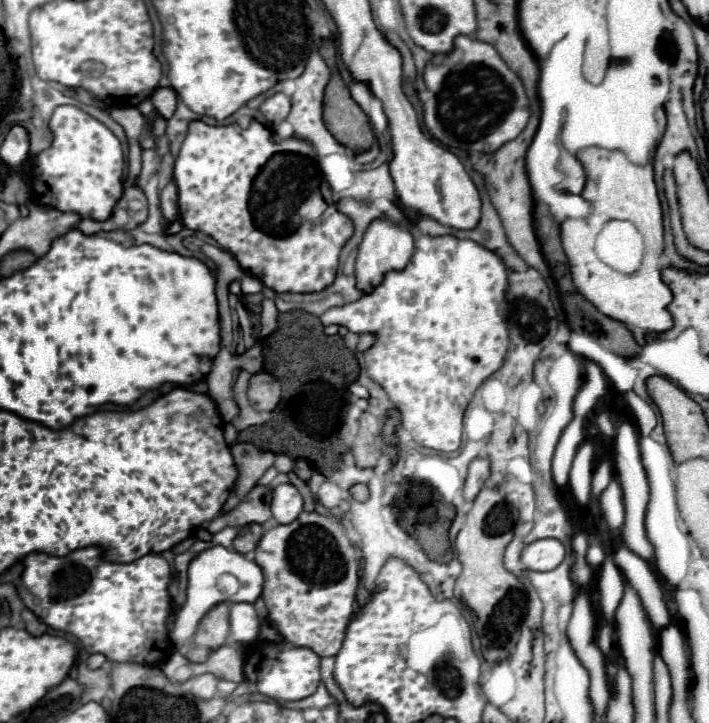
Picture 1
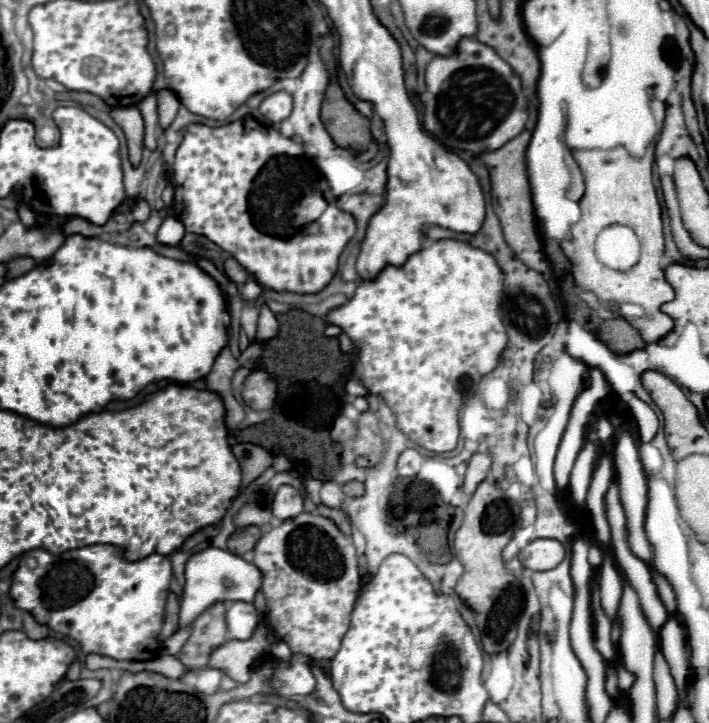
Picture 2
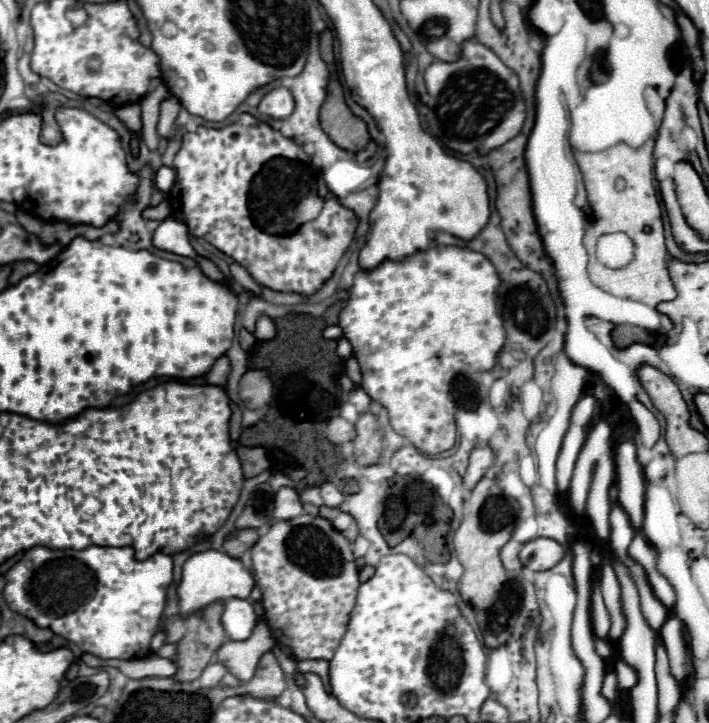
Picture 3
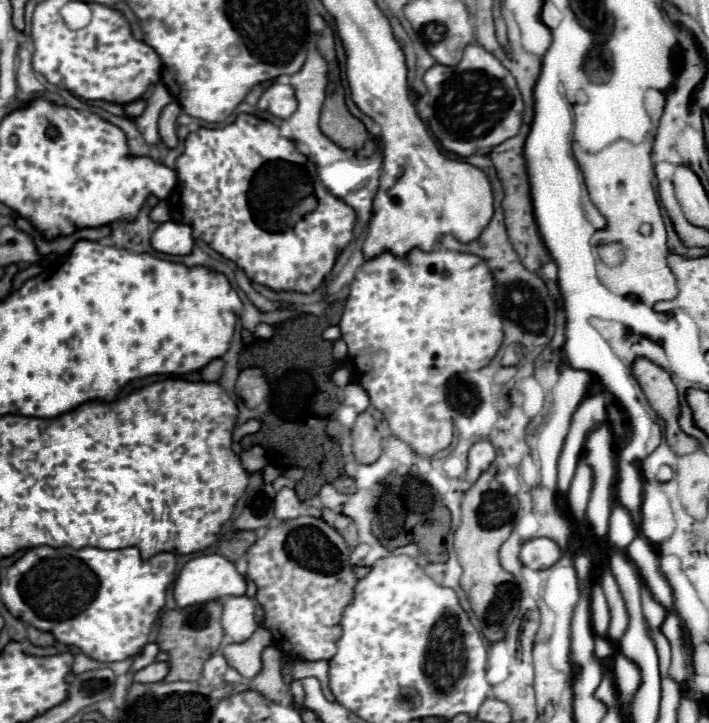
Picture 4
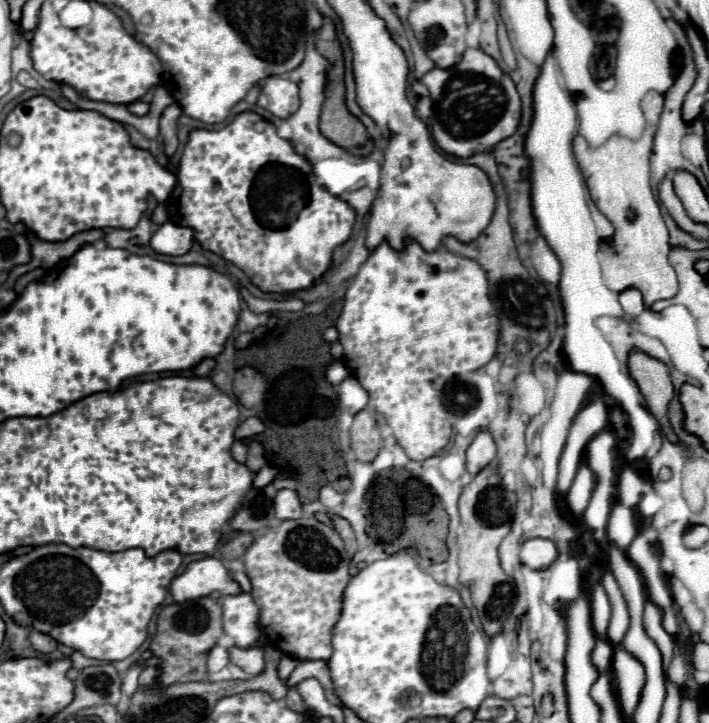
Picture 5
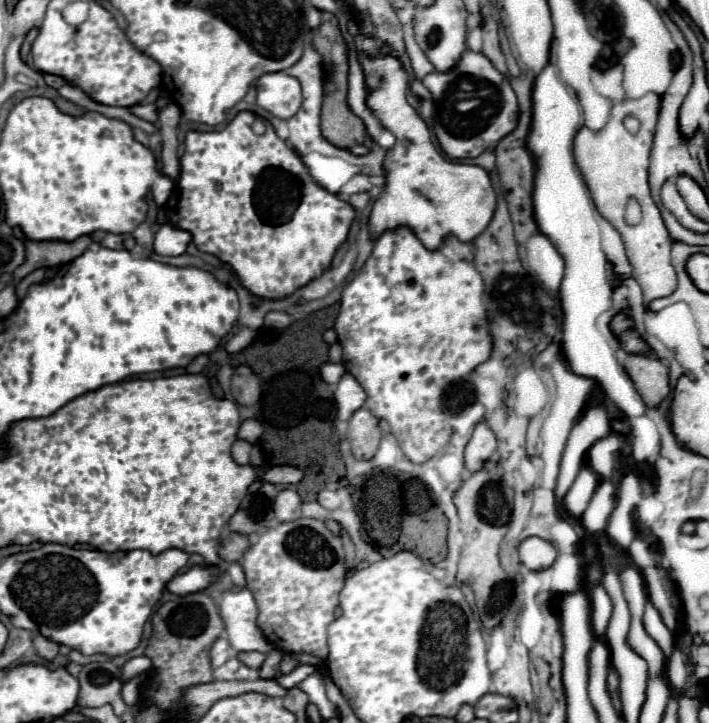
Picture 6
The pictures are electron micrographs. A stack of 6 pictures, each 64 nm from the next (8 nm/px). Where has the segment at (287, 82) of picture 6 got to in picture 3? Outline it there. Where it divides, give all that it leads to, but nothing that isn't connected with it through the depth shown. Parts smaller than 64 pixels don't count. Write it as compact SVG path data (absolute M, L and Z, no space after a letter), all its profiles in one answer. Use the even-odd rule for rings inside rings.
M276 88L268 92L262 102L258 104L258 112L274 118L274 120L284 120L292 114L294 110L294 98L286 88Z

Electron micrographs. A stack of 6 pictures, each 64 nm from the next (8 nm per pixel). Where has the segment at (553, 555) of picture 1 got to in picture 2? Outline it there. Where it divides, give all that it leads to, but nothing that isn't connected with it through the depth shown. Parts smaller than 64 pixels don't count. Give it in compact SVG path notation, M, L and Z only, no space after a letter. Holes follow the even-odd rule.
M534 540L520 552L520 562L530 570L552 570L564 560L564 546L558 540Z

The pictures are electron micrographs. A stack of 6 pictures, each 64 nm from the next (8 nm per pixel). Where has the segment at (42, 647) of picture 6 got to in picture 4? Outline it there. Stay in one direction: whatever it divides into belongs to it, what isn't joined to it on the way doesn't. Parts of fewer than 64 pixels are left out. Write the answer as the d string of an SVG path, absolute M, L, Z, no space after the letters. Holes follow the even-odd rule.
M28 626L28 640L36 646L52 646L54 644L54 636L50 632L40 632L32 626Z

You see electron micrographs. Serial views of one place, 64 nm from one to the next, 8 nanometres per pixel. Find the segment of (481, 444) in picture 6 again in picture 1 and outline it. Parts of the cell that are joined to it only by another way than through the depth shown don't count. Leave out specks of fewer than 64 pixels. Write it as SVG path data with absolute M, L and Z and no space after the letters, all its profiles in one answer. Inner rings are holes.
M480 458L472 460L472 464L468 468L468 478L464 484L464 498L468 502L472 502L478 496L480 488L484 488L484 484L486 484L488 476L490 476L490 462L480 460Z

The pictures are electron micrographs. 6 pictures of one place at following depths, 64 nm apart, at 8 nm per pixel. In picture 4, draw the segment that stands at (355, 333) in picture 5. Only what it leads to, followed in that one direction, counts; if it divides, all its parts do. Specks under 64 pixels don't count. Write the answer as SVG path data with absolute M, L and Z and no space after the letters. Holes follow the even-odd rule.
M418 248L412 250L410 254L406 254L404 258L398 258L398 256L392 256L390 252L384 252L378 258L364 262L360 266L360 270L356 272L352 284L350 284L350 296L348 296L344 312L342 312L340 330L342 330L342 340L348 344L348 354L354 360L358 382L368 392L372 406L378 408L384 414L384 418L388 420L388 426L394 432L394 436L400 438L402 442L410 444L418 456L434 456L436 452L448 448L450 442L452 442L454 424L452 424L452 408L450 408L450 404L446 400L446 382L454 374L468 372L468 370L480 370L480 368L488 366L492 362L492 358L496 356L500 344L502 344L502 336L504 336L502 334L502 320L494 312L492 290L494 290L492 270L486 266L486 262L480 256L466 254L466 252L454 252L454 250L422 252Z

